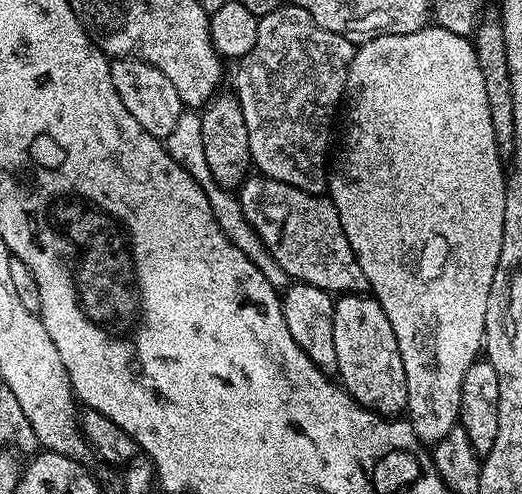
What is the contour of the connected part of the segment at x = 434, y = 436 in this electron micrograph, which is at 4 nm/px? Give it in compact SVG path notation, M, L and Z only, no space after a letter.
M425 25L420 31L406 33L405 35L378 35L375 39L363 40L356 47L356 55L352 58L352 64L348 70L346 83L344 85L344 99L346 107L348 103L348 128L344 131L344 152L340 155L340 164L335 164L328 181L327 194L330 196L332 203L338 209L338 217L342 221L342 229L346 233L346 241L350 241L350 249L358 257L358 265L362 265L362 273L366 273L371 294L380 302L386 317L390 317L390 325L394 329L394 337L398 341L398 349L402 353L402 365L406 369L406 393L408 394L408 410L406 418L411 423L414 433L420 442L425 445L435 445L439 439L446 437L446 433L452 427L457 426L460 417L460 398L462 397L462 377L466 377L466 369L476 362L481 354L484 345L484 326L486 325L486 297L490 297L490 281L494 281L494 269L498 269L498 253L502 253L502 229L504 228L504 189L506 186L506 171L500 168L500 158L502 152L496 146L494 137L494 125L490 121L490 104L486 97L486 81L482 77L482 69L476 60L476 48L465 36L455 35L447 32L442 27L435 25Z

